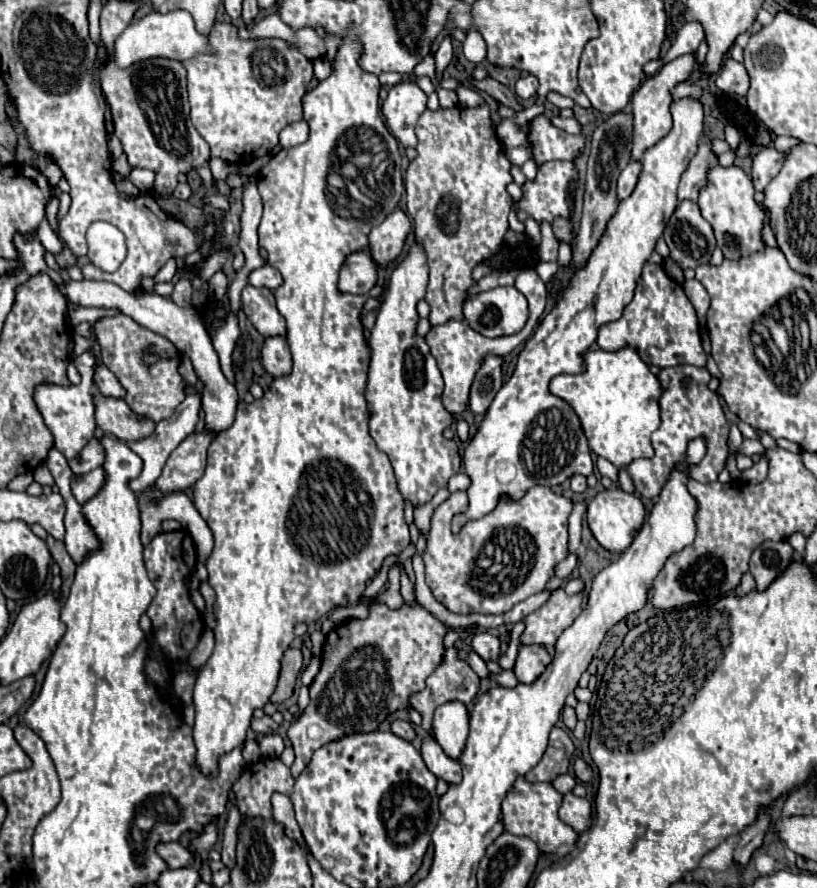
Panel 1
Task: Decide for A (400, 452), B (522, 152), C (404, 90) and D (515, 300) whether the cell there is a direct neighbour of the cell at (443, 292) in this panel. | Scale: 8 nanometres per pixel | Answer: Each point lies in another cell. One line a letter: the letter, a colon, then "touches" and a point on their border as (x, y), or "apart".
A: touches (426, 264)
B: touches (507, 157)
C: touches (415, 128)
D: touches (462, 309)

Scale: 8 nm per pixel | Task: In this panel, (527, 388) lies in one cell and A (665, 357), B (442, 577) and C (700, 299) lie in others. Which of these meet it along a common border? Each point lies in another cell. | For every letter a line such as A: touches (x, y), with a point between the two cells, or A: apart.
A: touches (625, 306)
B: touches (495, 507)
C: apart

